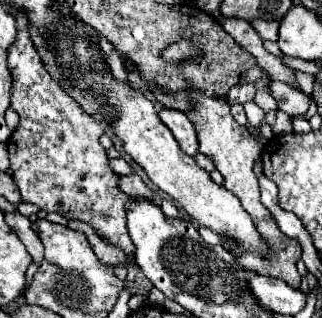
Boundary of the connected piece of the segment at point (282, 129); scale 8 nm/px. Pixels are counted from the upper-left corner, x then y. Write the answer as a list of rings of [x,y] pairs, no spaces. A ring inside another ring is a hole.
[[[277,110],[277,120],[273,124],[273,130],[275,134],[285,134],[285,132],[291,132],[291,118],[283,112],[283,110]]]

